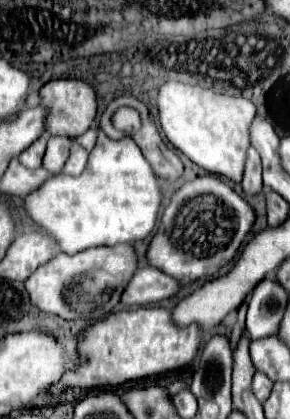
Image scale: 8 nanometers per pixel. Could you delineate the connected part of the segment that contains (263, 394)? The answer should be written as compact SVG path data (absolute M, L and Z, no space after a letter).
M256 372L254 374L254 380L252 380L252 392L254 392L254 396L260 402L264 402L270 396L270 392L272 392L272 380L266 374Z

